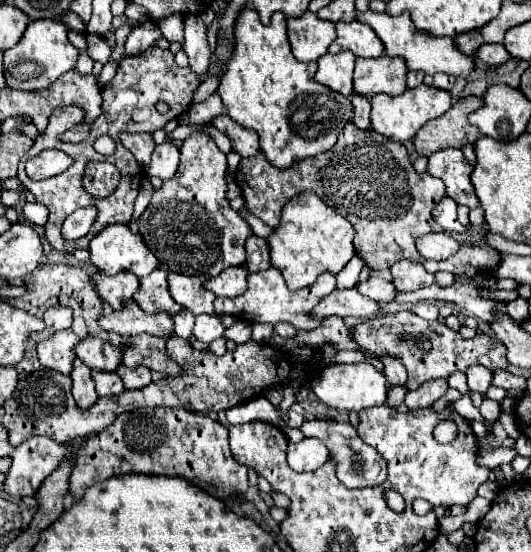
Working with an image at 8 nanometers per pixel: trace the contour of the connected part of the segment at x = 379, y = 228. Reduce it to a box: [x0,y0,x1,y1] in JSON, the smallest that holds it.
[236,122,500,276]

